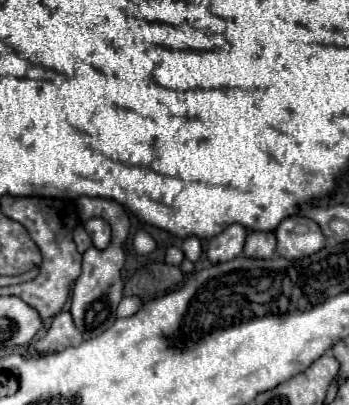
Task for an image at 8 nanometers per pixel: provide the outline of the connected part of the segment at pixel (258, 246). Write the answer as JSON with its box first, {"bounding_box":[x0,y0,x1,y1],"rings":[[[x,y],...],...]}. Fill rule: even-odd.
{"bounding_box":[243,232,277,258],"rings":[[[249,232],[243,254],[247,258],[271,258],[275,254],[275,246],[277,240],[273,232]]]}

